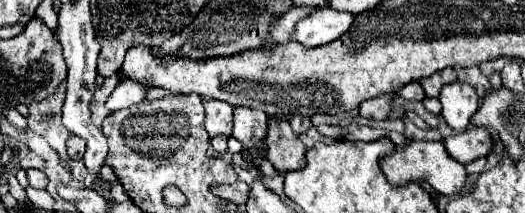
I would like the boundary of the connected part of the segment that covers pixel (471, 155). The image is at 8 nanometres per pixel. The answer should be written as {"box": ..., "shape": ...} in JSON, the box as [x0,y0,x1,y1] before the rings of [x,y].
{"box":[444,127,494,165],"shape":[[[474,127],[474,129],[466,129],[458,135],[446,137],[444,145],[446,145],[446,151],[456,161],[460,161],[462,165],[468,165],[470,161],[476,161],[480,157],[490,155],[494,149],[494,139],[488,133],[488,129]]]}

